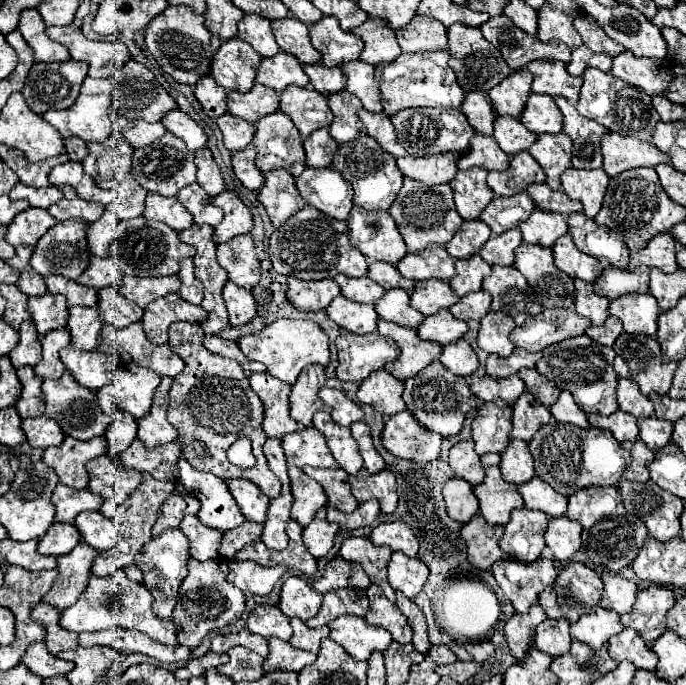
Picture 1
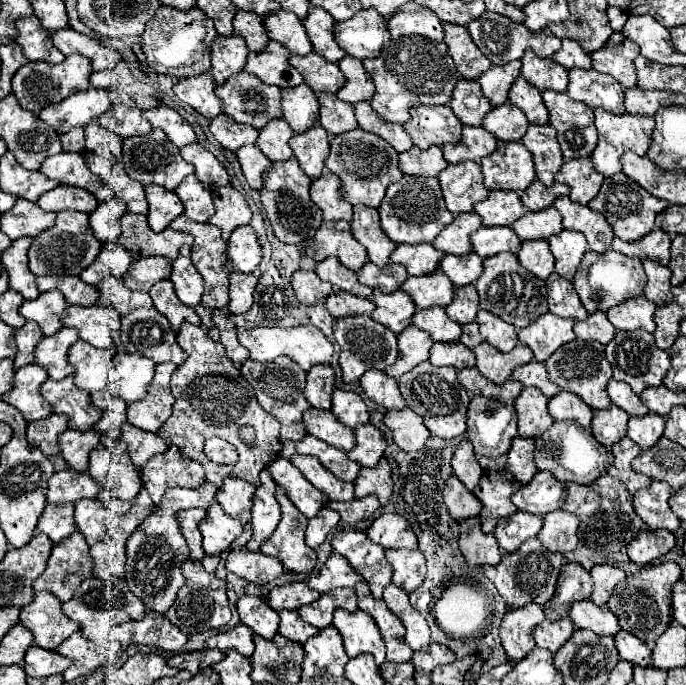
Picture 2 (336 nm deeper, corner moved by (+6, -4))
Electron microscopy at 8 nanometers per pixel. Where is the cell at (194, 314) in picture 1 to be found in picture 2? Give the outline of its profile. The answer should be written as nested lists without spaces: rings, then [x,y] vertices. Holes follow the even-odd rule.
[[[164,279],[164,281],[156,283],[156,285],[150,289],[150,297],[152,297],[152,301],[154,301],[154,307],[170,321],[170,327],[172,327],[174,331],[178,331],[184,321],[194,323],[194,325],[200,325],[200,317],[196,315],[196,311],[194,311],[192,307],[184,305],[184,303],[176,297],[172,281]]]

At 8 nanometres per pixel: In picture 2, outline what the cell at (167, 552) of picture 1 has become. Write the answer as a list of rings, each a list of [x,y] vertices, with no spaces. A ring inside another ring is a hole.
[[[206,481],[200,489],[168,489],[164,495],[164,503],[152,511],[152,515],[132,533],[132,537],[126,543],[126,583],[144,601],[144,605],[164,615],[172,603],[176,601],[176,595],[180,587],[184,585],[184,575],[180,571],[182,563],[188,559],[188,545],[186,539],[180,533],[176,513],[180,509],[188,509],[194,505],[210,505],[216,495],[216,489]]]

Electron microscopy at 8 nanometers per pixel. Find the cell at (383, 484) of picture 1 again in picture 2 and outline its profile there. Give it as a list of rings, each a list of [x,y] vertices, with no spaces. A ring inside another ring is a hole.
[[[380,459],[376,467],[360,469],[360,477],[354,481],[354,497],[362,499],[366,495],[376,495],[380,505],[386,505],[392,495],[392,477],[390,477],[390,465],[386,459]]]

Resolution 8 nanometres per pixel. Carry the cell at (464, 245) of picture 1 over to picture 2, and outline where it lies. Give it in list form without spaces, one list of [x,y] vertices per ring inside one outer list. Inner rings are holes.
[[[476,213],[456,215],[454,221],[436,237],[434,247],[452,255],[468,255],[472,251],[470,233],[474,233],[480,227],[482,227],[482,221]]]

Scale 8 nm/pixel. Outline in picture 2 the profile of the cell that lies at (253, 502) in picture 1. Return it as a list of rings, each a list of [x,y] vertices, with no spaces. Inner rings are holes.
[[[228,477],[224,485],[220,487],[220,491],[216,493],[216,499],[222,505],[222,509],[228,515],[242,521],[244,525],[244,531],[234,541],[234,547],[244,547],[252,537],[252,513],[250,511],[252,511],[254,493],[256,493],[256,487],[252,487],[248,481],[232,479],[232,477]]]

